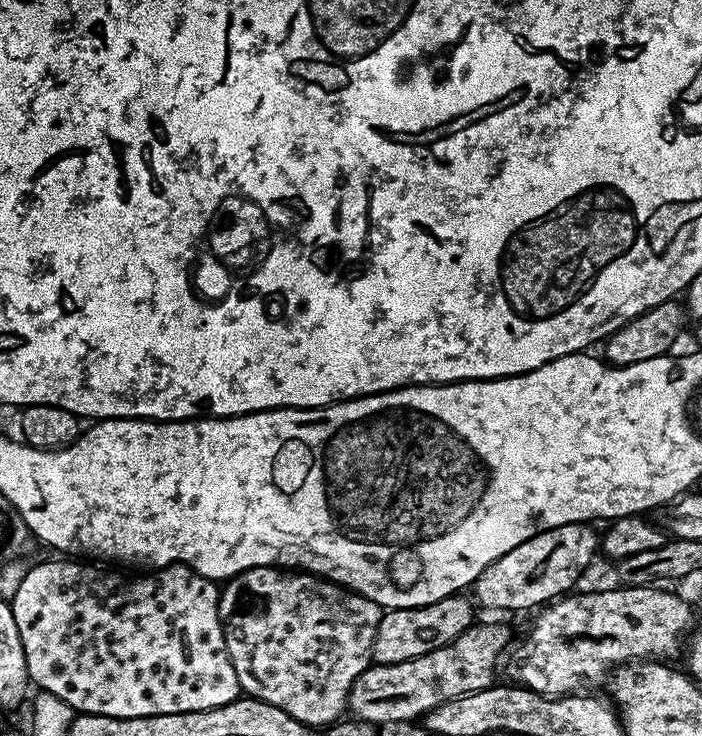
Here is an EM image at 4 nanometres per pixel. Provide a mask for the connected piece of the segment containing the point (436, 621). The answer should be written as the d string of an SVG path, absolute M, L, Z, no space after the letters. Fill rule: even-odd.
M457 594L417 608L387 609L378 622L378 634L374 634L373 661L377 664L397 664L452 644L454 638L458 638L472 627L477 619L477 609L473 601L469 597L468 601L466 597L467 595Z

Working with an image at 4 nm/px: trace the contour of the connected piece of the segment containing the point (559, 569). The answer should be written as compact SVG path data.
M588 524L554 526L554 530L546 530L530 538L522 542L522 546L514 546L510 554L502 554L498 562L482 570L474 585L475 603L481 609L501 608L504 612L520 612L523 608L539 609L571 593L578 574L598 556L598 532L592 528L595 527Z

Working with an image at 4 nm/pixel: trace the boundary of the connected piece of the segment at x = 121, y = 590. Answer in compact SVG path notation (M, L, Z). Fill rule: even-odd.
M56 558L56 559L60 559L60 560L44 560L44 561L42 561L42 562L41 562L41 564L36 564L36 565L34 565L34 566L33 566L33 568L31 568L31 567L29 567L29 568L28 568L28 569L27 569L27 571L25 571L25 573L24 573L24 577L23 577L23 578L22 578L22 586L18 586L18 590L17 590L17 591L16 591L16 592L15 592L15 593L14 593L14 595L13 595L13 596L12 596L12 597L10 597L10 603L11 603L11 606L12 606L12 613L13 613L13 614L14 614L14 623L15 623L15 624L16 624L16 625L17 625L17 626L18 626L18 634L19 634L19 635L20 635L20 637L21 637L21 638L22 638L22 650L23 650L23 651L24 651L24 653L25 653L25 654L26 654L26 670L27 670L27 671L28 671L28 678L29 678L29 681L31 681L31 683L32 683L32 684L33 684L33 685L35 685L35 687L36 687L36 688L37 688L37 689L39 689L39 691L41 691L41 692L49 692L49 693L50 693L50 694L54 694L54 698L62 698L62 702L66 702L66 703L67 703L67 704L68 704L68 705L69 705L69 706L71 706L71 707L72 707L72 711L73 711L73 713L76 713L76 714L83 714L83 715L86 715L86 716L109 716L109 717L110 717L110 718L118 718L118 719L119 719L119 720L121 720L121 719L122 719L122 718L142 718L142 717L143 717L143 716L157 716L157 715L158 715L158 714L186 714L186 713L187 713L187 712L193 712L193 711L194 711L194 710L214 710L214 706L226 706L226 702L234 702L234 701L235 701L235 700L236 700L236 697L237 697L237 696L239 696L239 695L241 695L241 692L242 692L242 689L241 689L241 687L240 687L240 683L239 683L239 682L238 682L238 674L234 674L234 666L233 666L233 665L232 665L232 663L231 663L231 662L230 662L230 654L229 654L229 653L228 653L228 651L227 651L227 650L226 650L226 638L225 638L225 637L224 637L224 627L222 627L222 626L221 626L221 620L220 620L220 614L219 614L219 611L220 611L220 593L221 593L221 589L220 589L220 588L219 588L219 587L218 587L218 584L217 584L217 581L214 581L214 580L211 580L211 579L210 579L210 578L206 578L206 577L205 577L205 576L203 576L203 575L202 575L202 574L198 574L198 573L197 573L197 572L196 572L196 571L195 571L195 570L193 570L193 569L192 569L192 568L188 568L188 567L186 567L186 565L184 565L184 564L170 564L170 565L168 565L168 567L166 567L166 568L157 568L157 569L155 569L155 570L152 570L152 571L149 571L149 572L148 572L148 573L147 573L147 574L144 574L144 575L148 575L148 576L123 576L123 574L122 574L122 573L120 573L120 572L107 572L107 570L106 570L106 569L104 569L104 568L95 568L95 566L94 566L94 565L92 565L92 564L80 564L80 563L84 563L84 562L77 562L77 561L76 561L76 560L75 560L75 559L72 559L72 558ZM112 692L116 692L116 700L117 700L117 702L118 702L118 703L120 703L120 704L121 704L121 706L122 706L122 707L124 707L124 708L112 708Z

